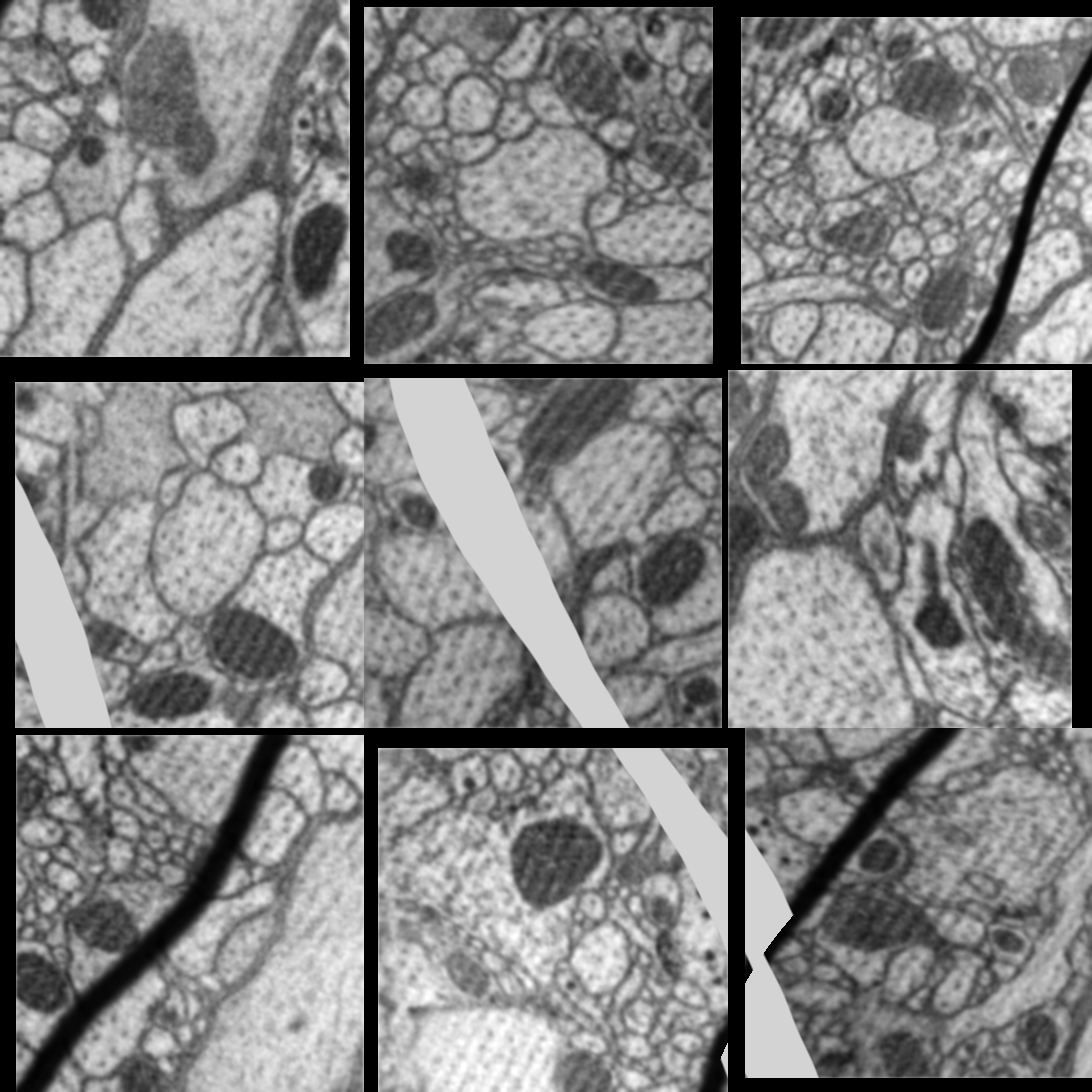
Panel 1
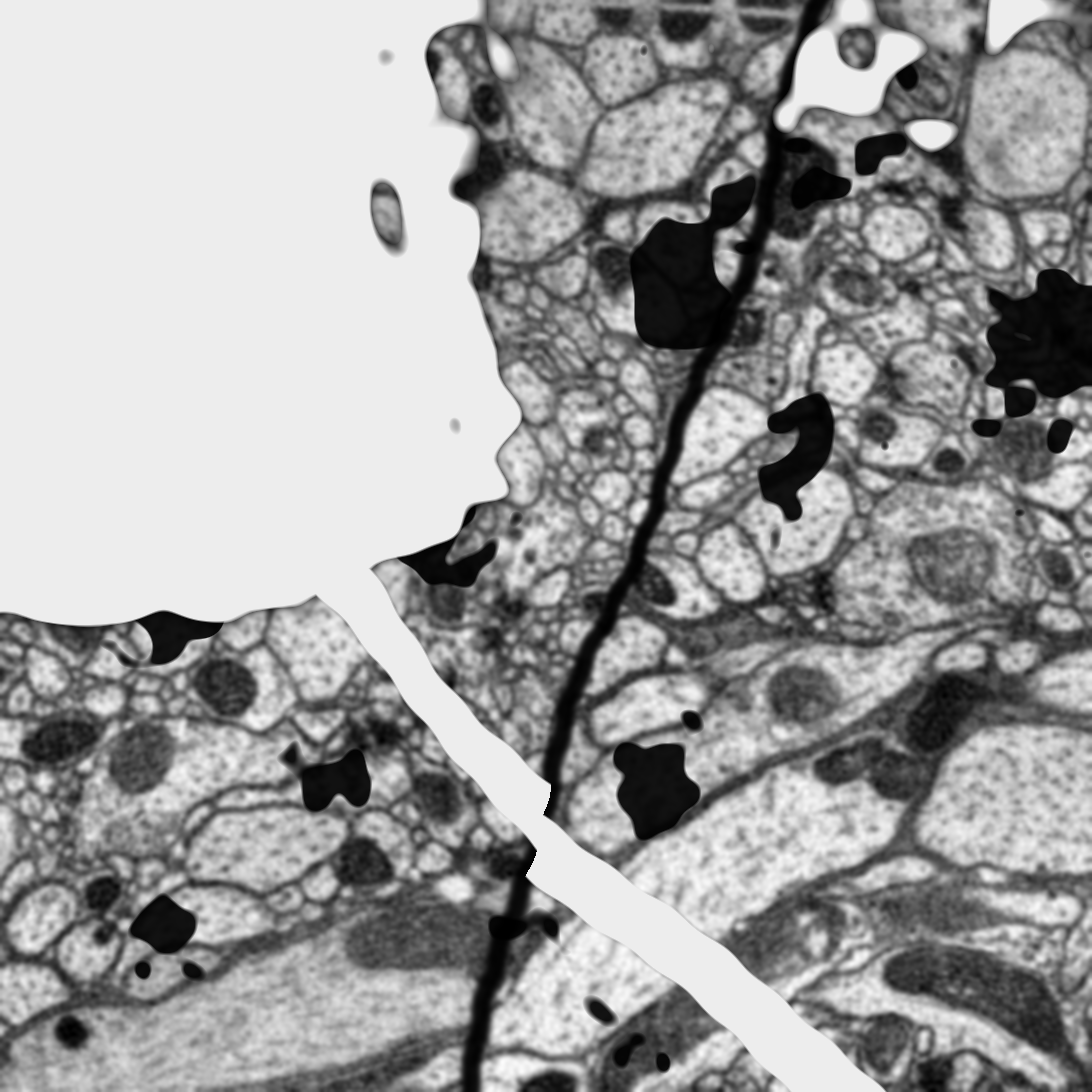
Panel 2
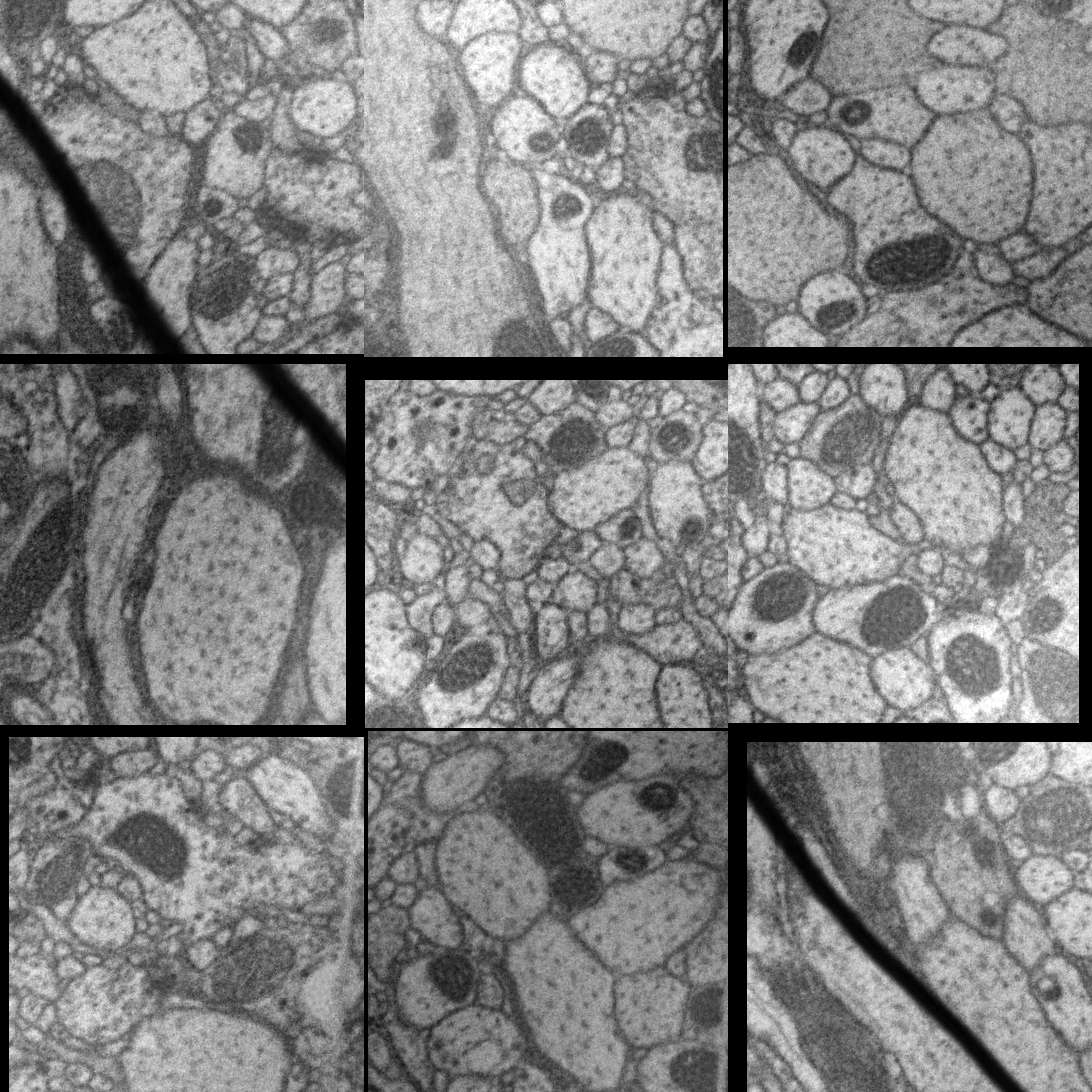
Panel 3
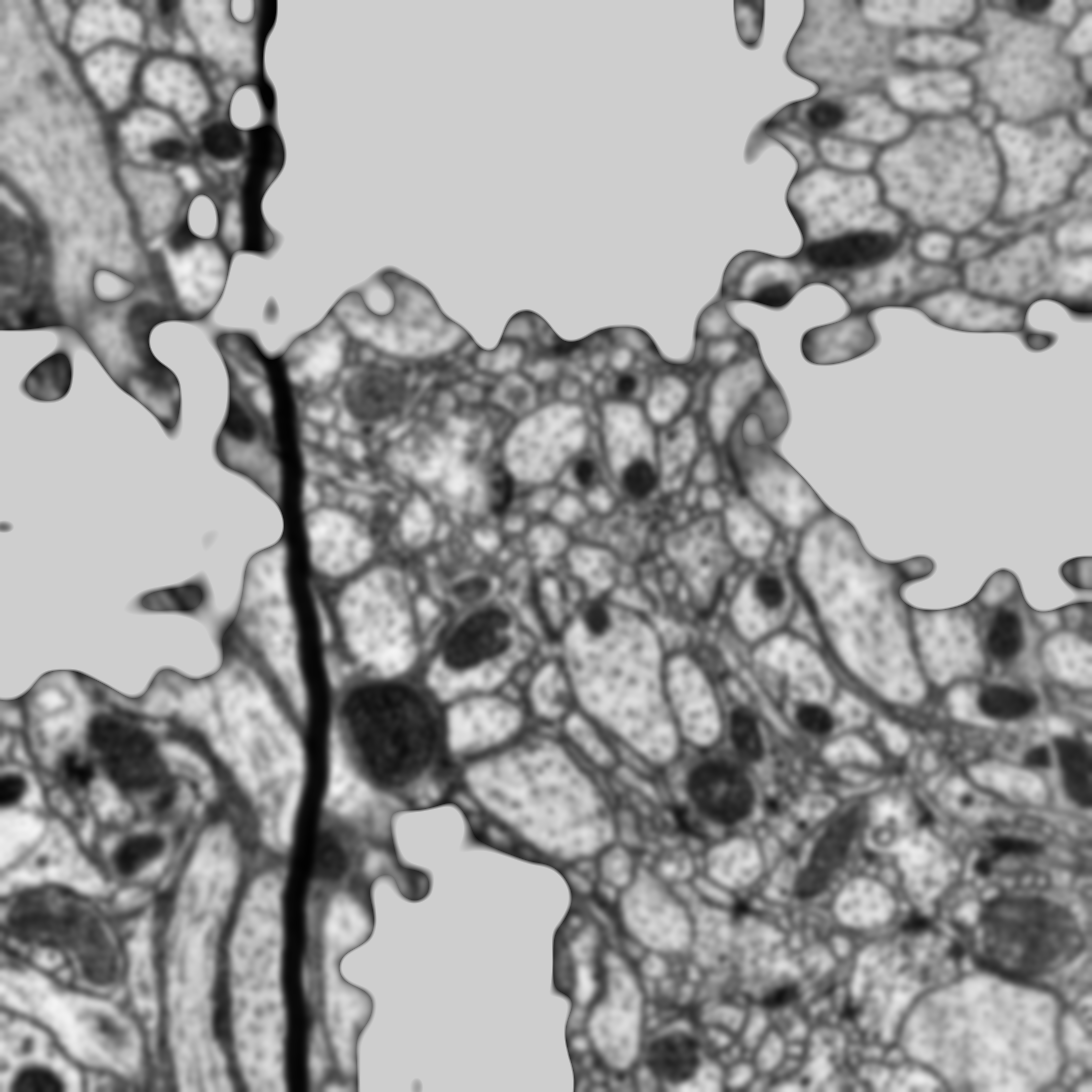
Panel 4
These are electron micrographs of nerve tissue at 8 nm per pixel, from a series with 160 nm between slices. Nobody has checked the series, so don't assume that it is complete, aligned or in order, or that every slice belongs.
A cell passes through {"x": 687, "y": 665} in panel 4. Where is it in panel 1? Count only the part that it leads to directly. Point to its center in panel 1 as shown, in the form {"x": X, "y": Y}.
{"x": 792, "y": 325}

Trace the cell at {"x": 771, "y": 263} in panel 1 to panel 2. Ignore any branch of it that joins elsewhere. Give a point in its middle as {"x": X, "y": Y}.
{"x": 637, "y": 384}

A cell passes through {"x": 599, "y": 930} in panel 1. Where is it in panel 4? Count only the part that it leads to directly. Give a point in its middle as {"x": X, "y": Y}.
{"x": 864, "y": 903}

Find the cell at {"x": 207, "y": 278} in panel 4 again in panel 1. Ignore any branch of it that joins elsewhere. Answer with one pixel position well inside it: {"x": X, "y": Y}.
{"x": 190, "y": 939}

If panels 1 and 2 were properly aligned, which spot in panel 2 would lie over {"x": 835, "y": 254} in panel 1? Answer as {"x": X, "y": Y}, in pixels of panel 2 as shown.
{"x": 630, "y": 420}

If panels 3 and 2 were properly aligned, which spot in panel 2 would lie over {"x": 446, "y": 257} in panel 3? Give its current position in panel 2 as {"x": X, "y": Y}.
{"x": 229, "y": 1028}

